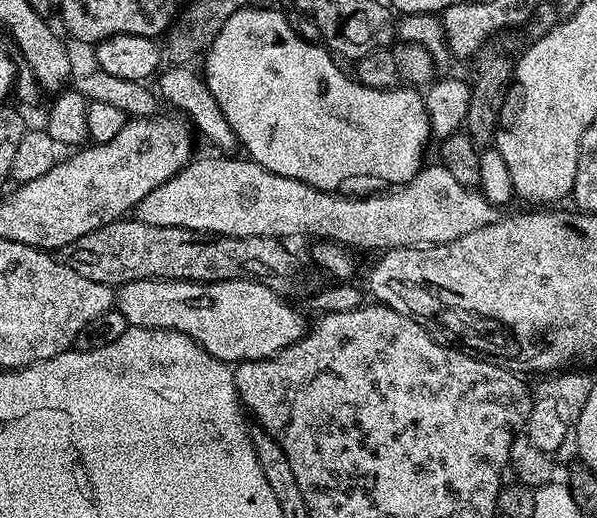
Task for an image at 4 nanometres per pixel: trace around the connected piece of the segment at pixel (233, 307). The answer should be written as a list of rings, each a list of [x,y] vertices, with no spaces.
[[[149,278],[148,280],[132,280],[128,284],[117,287],[114,296],[114,306],[120,312],[120,316],[124,316],[127,327],[139,326],[140,328],[148,328],[149,330],[175,330],[181,334],[187,334],[193,342],[200,344],[200,348],[204,348],[214,358],[227,364],[237,364],[239,362],[255,362],[261,358],[272,358],[279,354],[284,348],[291,346],[293,342],[299,342],[303,334],[308,329],[308,322],[302,319],[302,314],[294,306],[289,306],[287,299],[281,294],[277,294],[272,288],[268,288],[259,282],[253,282],[247,278],[233,278],[232,280],[224,280],[223,282],[174,282],[171,278]]]

